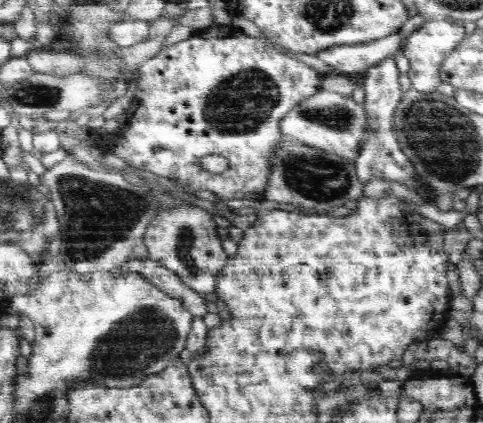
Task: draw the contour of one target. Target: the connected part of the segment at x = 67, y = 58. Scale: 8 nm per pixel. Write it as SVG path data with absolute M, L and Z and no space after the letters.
M38 48L31 49L25 56L34 72L52 74L58 77L80 73L88 61L84 55L74 52L46 52Z

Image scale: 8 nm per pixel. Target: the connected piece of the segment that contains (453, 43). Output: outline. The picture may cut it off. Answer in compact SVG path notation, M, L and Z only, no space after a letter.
M443 19L440 21L427 21L424 25L414 30L406 39L401 53L410 61L408 77L412 88L418 92L430 93L437 90L441 83L440 65L459 45L467 34L461 22Z

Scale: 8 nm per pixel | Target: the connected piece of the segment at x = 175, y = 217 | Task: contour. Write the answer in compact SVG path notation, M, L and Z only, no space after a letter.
M186 203L173 209L162 207L147 224L143 242L147 246L149 258L157 260L164 268L172 270L196 293L216 291L220 271L229 257L222 247L218 227L208 211Z

